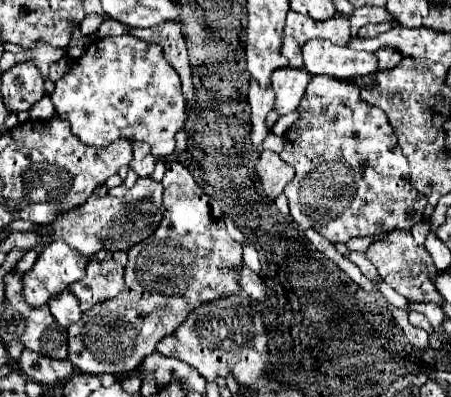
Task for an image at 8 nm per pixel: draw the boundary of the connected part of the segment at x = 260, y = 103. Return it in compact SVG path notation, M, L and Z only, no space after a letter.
M255 81L249 87L249 107L251 107L251 143L261 151L263 139L271 133L267 127L267 113L275 105L273 89L261 89Z

